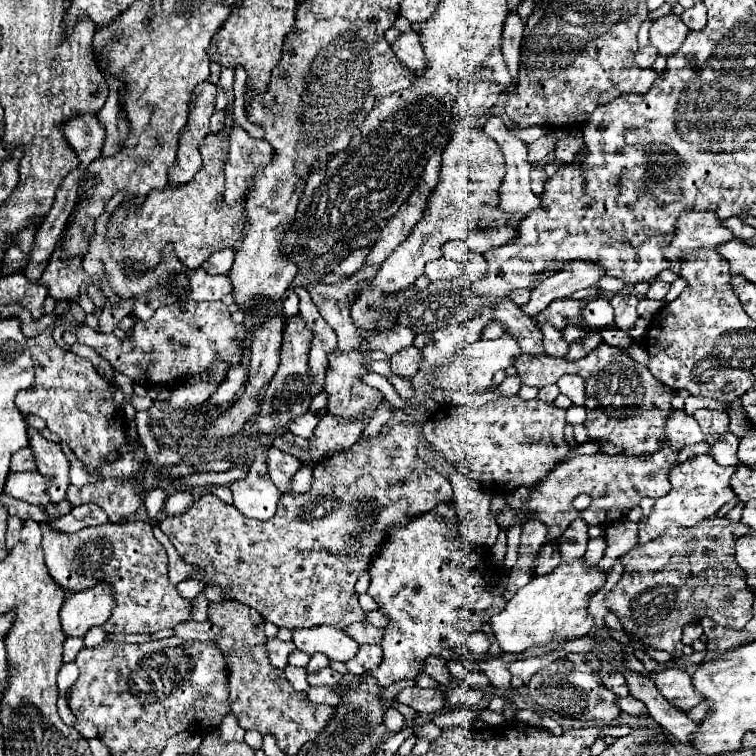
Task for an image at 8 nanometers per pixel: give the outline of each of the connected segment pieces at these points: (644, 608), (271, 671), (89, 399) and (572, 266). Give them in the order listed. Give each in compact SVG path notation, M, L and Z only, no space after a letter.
M714 517L712 520L704 519L691 528L669 528L662 531L655 540L638 543L634 549L620 557L624 571L616 587L606 593L606 609L618 615L620 625L626 633L634 635L644 645L668 651L676 657L682 655L680 633L686 623L710 617L718 625L726 625L730 629L744 629L744 625L752 619L754 595L746 589L746 579L742 577L742 569L738 569L735 561L734 547L736 541L746 533L752 533L750 527L740 522L732 523L725 518Z
M222 601L208 605L208 621L218 625L222 631L214 639L214 645L224 653L228 683L230 683L230 711L238 719L244 731L256 729L262 735L272 733L278 739L278 747L286 755L294 755L306 741L316 739L330 719L334 717L332 705L318 705L308 699L304 691L296 691L282 669L276 669L266 653L264 619L256 609L242 605L238 601Z
M50 327L28 339L28 349L34 359L34 383L16 395L16 407L22 413L38 415L46 421L50 433L58 435L84 465L94 471L104 465L104 457L116 455L126 445L124 417L114 405L112 385L100 377L94 365L70 351L64 351L50 337Z
M568 263L566 269L554 273L552 277L548 277L546 281L538 283L532 291L530 291L530 301L526 305L522 305L522 313L528 315L530 319L534 319L542 309L548 307L550 301L554 299L562 299L562 297L570 297L574 291L596 285L596 281L606 275L602 273L602 269L594 267L594 265L586 265L586 263Z

